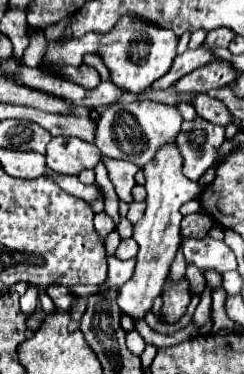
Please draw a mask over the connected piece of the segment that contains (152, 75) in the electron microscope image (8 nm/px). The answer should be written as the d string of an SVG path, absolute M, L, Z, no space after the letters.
M120 18L120 26L116 26L116 30L108 32L108 34L86 34L82 38L72 38L68 42L50 42L48 44L48 54L44 56L42 62L42 70L50 72L52 76L60 76L60 66L68 64L68 66L80 66L82 64L82 56L86 52L98 54L106 68L110 70L110 78L112 82L130 92L130 94L142 94L146 92L158 78L162 78L174 58L176 58L176 44L178 38L176 34L172 34L172 30L160 30L158 26L144 26L144 22L130 22L130 18Z

